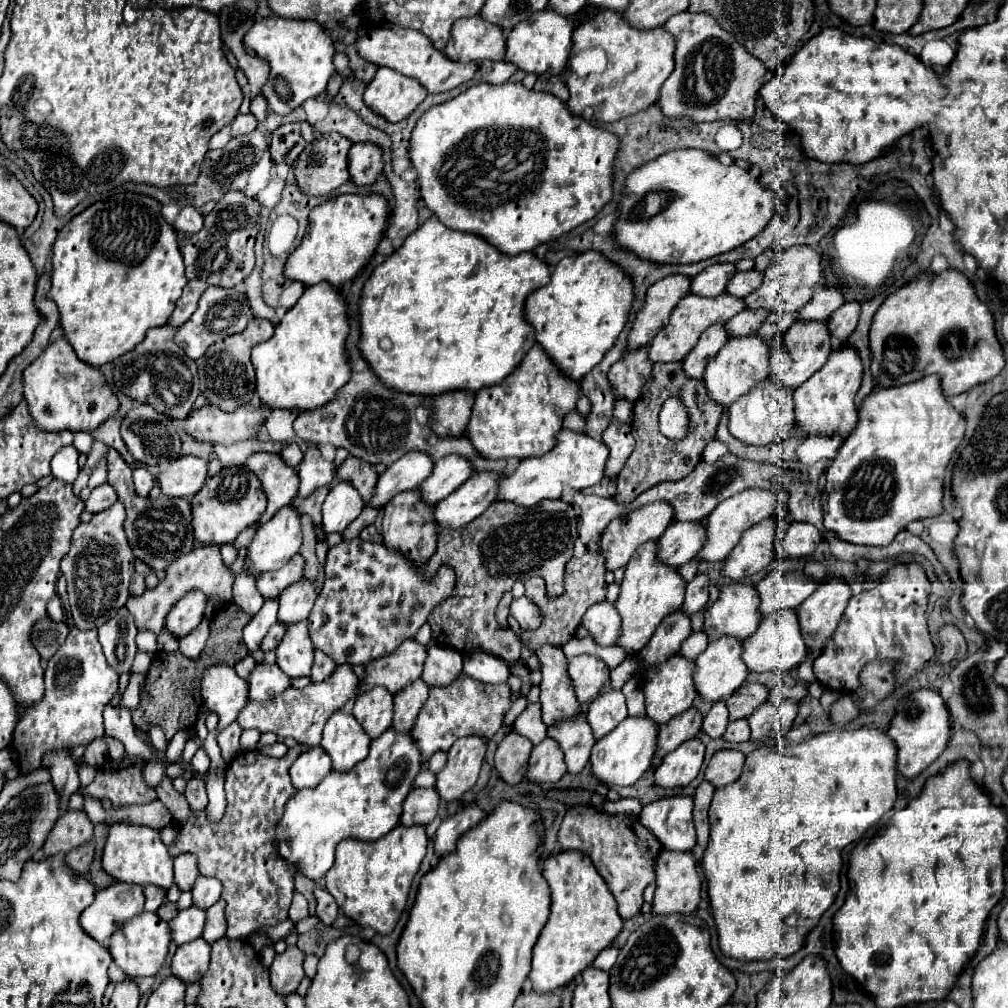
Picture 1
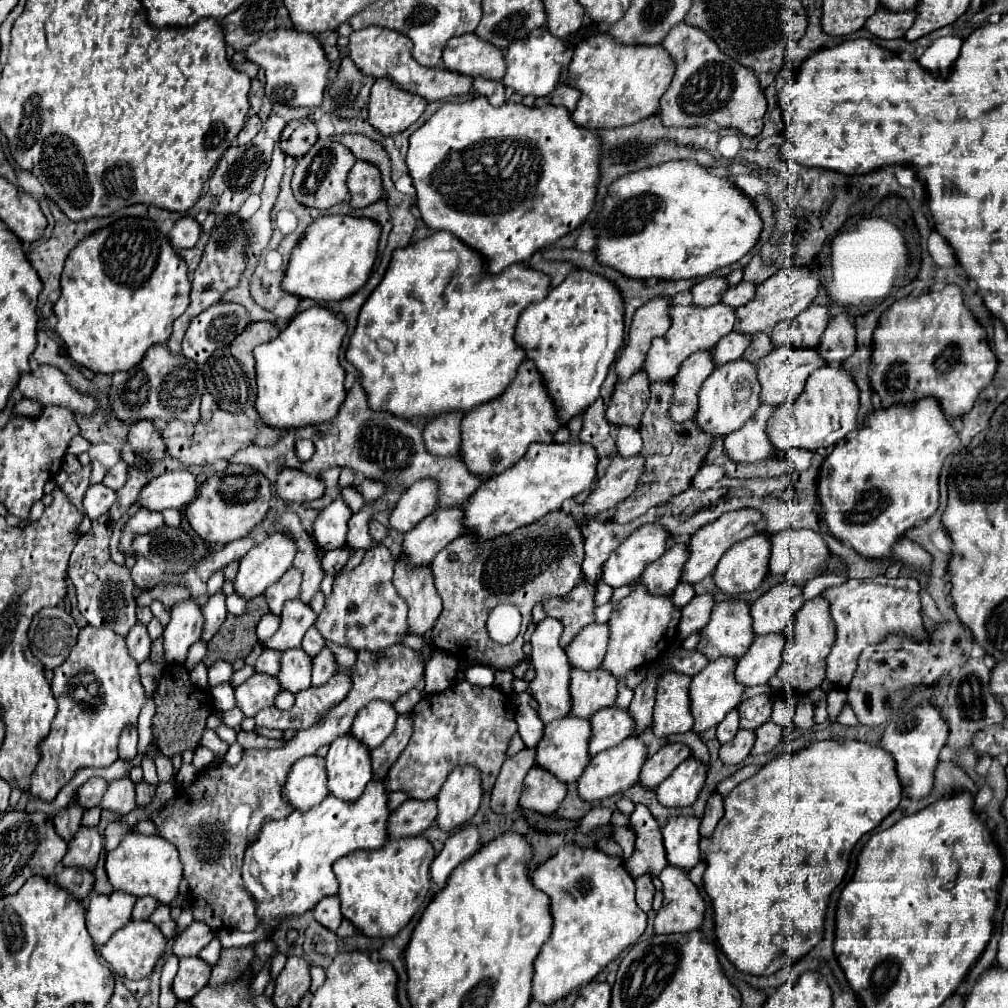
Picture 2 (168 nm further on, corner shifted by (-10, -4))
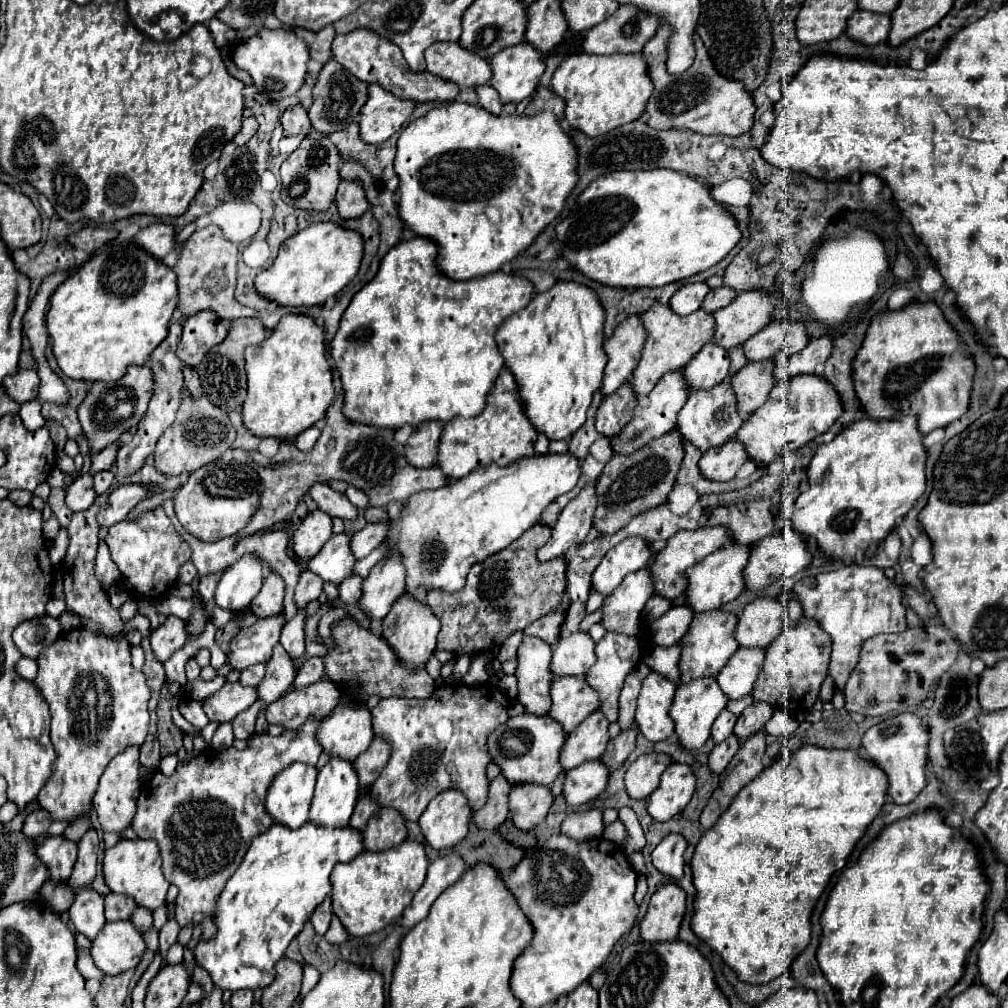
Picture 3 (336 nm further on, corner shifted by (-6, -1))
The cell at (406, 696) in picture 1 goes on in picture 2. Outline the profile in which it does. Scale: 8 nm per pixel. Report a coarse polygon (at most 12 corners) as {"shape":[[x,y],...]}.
{"shape":[[400,715],[392,735],[372,755],[376,775],[388,773],[408,745],[414,725]]}

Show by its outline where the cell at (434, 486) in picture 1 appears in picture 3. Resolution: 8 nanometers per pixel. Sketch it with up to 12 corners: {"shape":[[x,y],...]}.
{"shape":[[388,522],[366,524],[350,540],[360,560],[386,538]]}

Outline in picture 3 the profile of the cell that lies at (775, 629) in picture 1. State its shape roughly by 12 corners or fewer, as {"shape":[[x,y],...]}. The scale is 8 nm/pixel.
{"shape":[[738,648],[716,676],[728,696],[752,692],[764,650]]}

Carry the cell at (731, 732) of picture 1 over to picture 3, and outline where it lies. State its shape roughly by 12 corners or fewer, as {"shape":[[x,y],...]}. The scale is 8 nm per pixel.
{"shape":[[736,736],[716,744],[708,754],[712,774],[722,774],[738,752]]}

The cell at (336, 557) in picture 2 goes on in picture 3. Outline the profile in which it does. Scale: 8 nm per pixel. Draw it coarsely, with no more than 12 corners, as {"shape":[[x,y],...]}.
{"shape":[[304,570],[294,604],[304,610],[322,594],[322,578]]}

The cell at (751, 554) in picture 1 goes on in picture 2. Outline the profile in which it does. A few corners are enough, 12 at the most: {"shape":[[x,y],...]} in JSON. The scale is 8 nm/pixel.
{"shape":[[756,533],[720,559],[714,583],[754,591],[768,573],[770,535]]}

